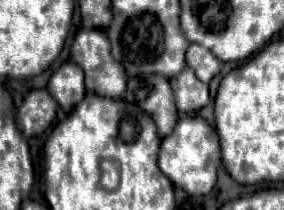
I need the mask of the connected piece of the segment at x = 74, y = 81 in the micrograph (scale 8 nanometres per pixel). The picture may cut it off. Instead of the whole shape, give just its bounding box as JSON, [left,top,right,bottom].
[48,63,84,113]

